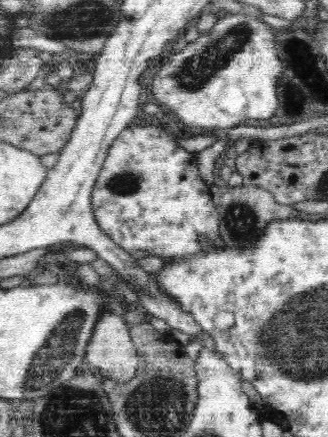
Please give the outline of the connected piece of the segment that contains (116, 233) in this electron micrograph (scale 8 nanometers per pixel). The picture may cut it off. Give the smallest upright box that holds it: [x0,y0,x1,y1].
[92,127,220,257]

